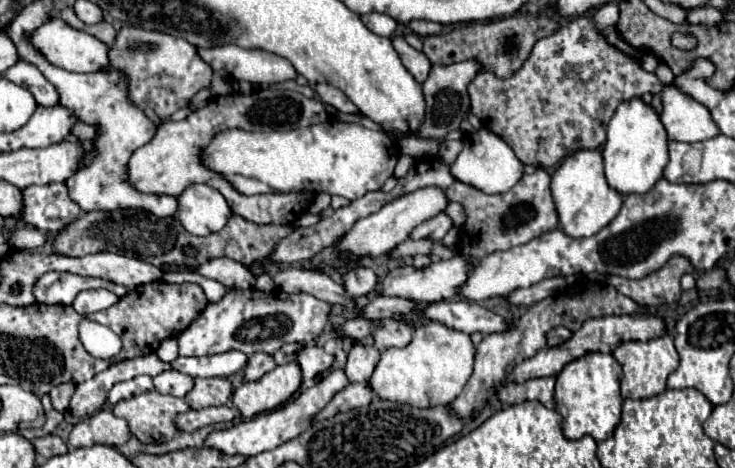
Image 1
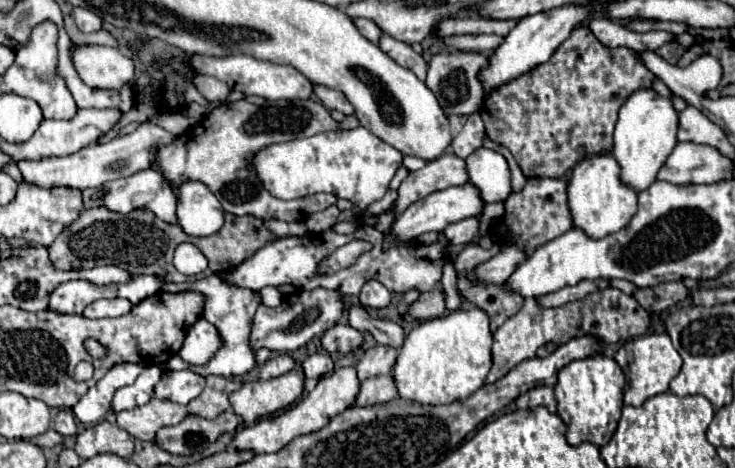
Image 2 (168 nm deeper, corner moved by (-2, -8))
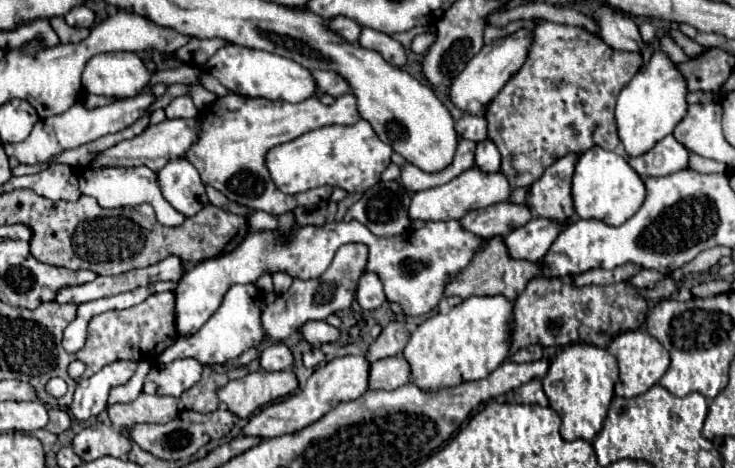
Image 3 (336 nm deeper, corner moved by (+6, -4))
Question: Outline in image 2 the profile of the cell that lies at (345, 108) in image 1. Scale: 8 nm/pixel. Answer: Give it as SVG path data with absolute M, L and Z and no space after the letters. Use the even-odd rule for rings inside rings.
M314 85L314 93L318 95L318 99L328 109L338 109L344 115L352 115L354 113L354 107L350 105L350 101L344 97L342 91L336 91L336 89L330 89L330 87L324 87L324 85Z

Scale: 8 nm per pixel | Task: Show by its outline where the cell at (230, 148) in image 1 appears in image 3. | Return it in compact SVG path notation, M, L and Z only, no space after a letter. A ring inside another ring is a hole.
M368 121L356 125L328 125L308 131L284 145L276 145L266 155L272 181L282 193L302 193L314 187L332 185L348 193L364 193L380 181L382 171L390 165L392 147L382 143Z

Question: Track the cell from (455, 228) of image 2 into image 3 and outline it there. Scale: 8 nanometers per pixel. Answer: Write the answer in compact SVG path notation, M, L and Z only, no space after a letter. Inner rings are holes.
M496 203L484 209L466 213L460 219L460 225L474 233L476 237L488 239L492 235L508 235L512 229L524 225L532 217L532 211L526 205Z

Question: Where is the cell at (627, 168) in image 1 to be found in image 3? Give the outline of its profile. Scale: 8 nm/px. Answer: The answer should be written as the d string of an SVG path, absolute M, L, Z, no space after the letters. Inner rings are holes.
M656 51L644 71L636 73L632 81L620 91L616 103L616 127L618 139L628 157L648 153L660 139L674 131L674 127L686 115L686 83L674 63L660 51Z

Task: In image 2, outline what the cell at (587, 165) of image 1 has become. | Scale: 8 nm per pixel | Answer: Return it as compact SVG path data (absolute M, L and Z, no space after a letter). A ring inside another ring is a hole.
M594 155L582 159L574 167L568 185L568 203L574 225L584 229L588 237L602 239L624 229L630 223L638 211L638 193L630 185L622 183L620 165L612 155Z

